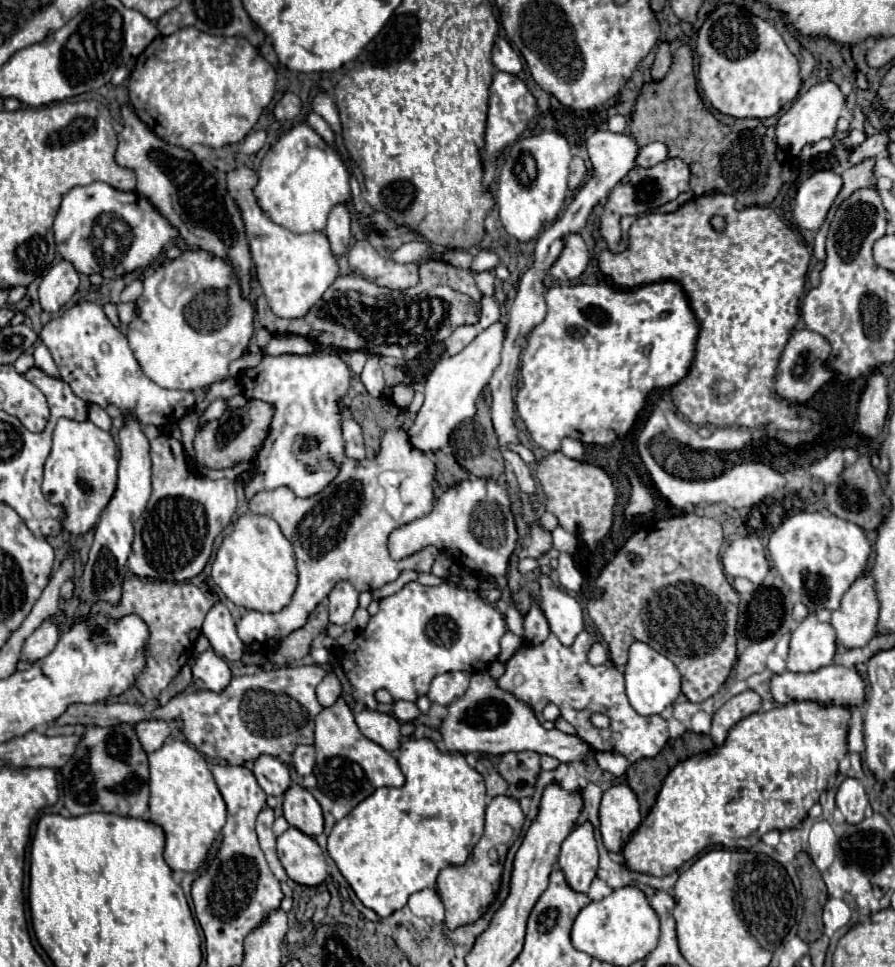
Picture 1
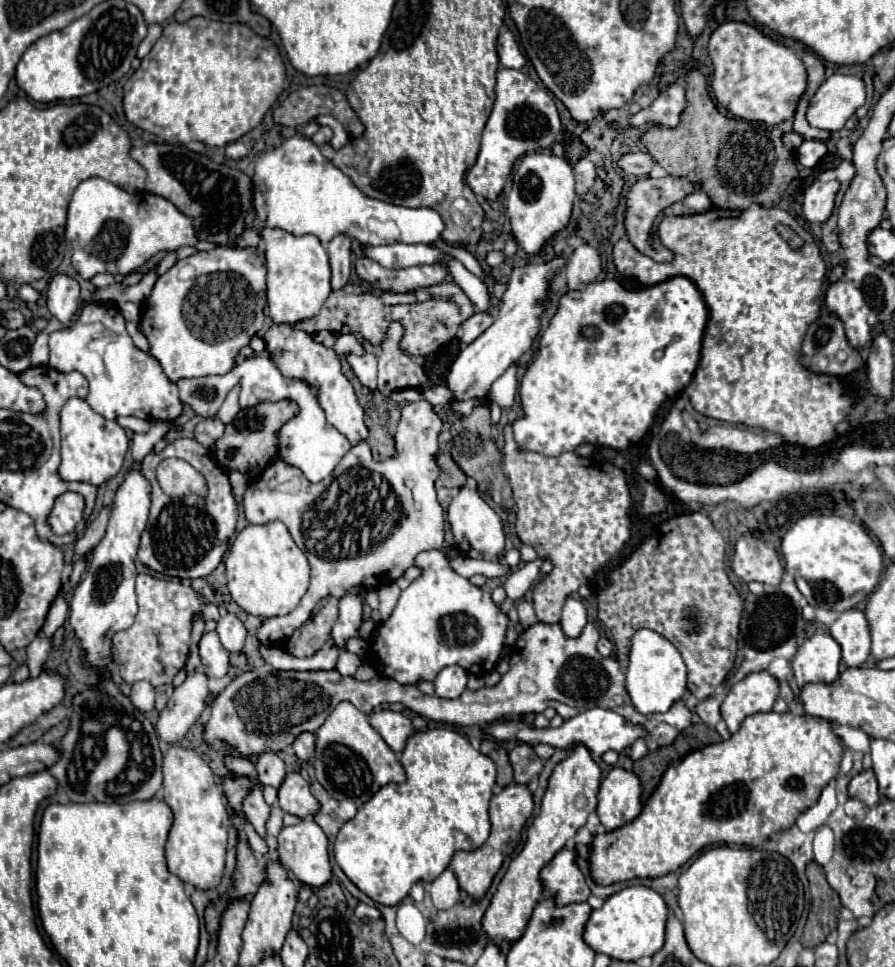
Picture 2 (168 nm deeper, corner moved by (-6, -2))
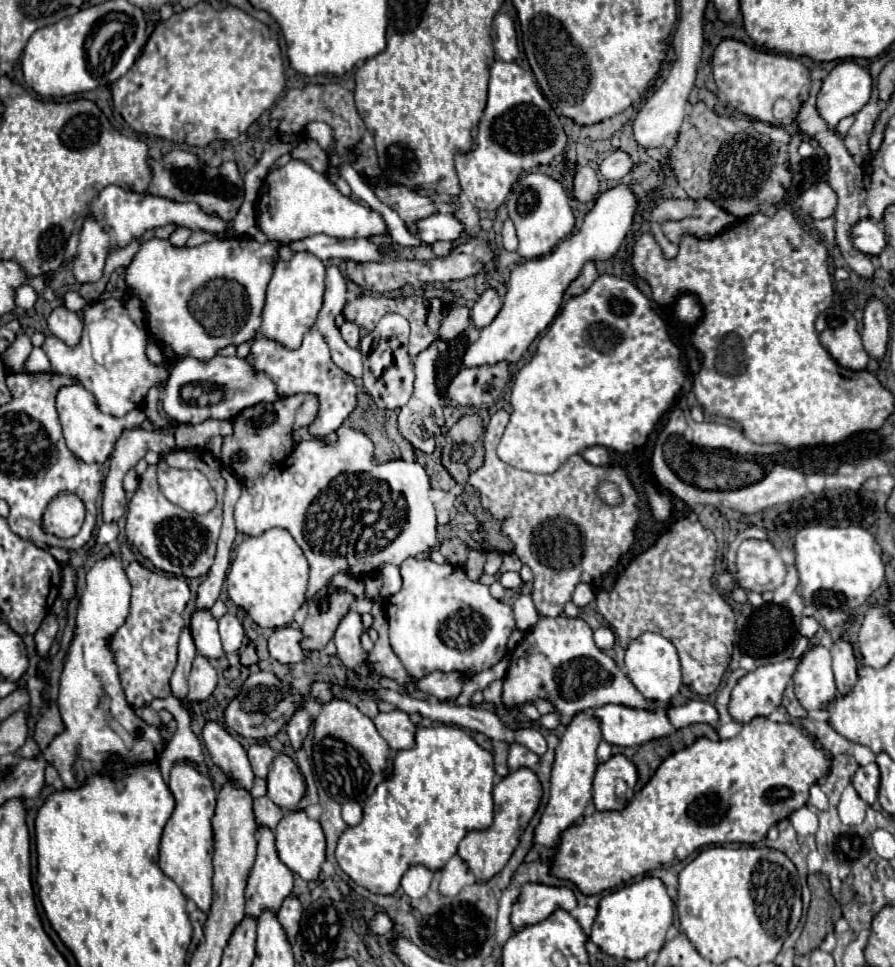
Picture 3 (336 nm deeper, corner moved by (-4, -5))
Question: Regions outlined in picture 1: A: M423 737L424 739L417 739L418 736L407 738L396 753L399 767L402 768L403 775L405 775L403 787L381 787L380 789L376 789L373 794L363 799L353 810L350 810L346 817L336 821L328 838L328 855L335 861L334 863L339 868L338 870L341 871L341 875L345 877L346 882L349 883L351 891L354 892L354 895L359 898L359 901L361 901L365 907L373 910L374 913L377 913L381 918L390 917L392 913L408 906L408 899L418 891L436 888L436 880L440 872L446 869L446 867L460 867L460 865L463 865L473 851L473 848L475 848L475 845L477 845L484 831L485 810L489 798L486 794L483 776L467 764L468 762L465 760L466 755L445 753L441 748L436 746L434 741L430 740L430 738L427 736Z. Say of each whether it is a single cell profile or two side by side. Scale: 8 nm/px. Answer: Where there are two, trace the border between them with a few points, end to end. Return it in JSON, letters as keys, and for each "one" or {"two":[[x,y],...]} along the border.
{"A":"one"}

